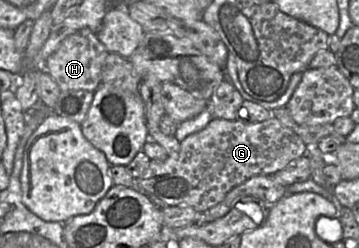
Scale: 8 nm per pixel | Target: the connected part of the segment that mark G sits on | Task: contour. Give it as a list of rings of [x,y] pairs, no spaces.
[[[271,116],[263,122],[243,122],[213,118],[201,131],[190,134],[180,142],[179,152],[168,155],[164,160],[150,160],[145,172],[131,188],[139,189],[145,195],[153,195],[167,206],[186,205],[198,212],[205,212],[221,203],[234,187],[253,176],[273,175],[284,169],[292,160],[304,156],[307,145],[298,134]]]

